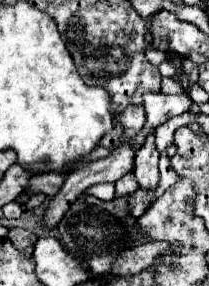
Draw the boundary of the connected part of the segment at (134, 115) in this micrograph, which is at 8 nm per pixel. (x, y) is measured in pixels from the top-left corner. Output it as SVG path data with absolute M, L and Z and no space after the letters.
M128 106L124 112L112 114L112 116L114 116L114 122L122 124L122 128L124 128L124 134L120 138L120 144L124 144L132 136L136 136L142 130L144 122L146 122L146 112L144 112L142 106Z

